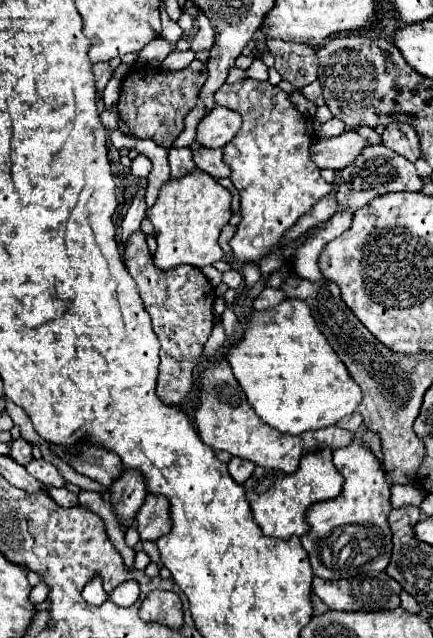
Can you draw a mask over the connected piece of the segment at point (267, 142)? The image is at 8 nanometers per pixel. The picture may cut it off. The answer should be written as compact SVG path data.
M245 77L239 83L225 83L215 95L217 105L243 115L243 127L223 149L223 159L231 167L231 181L241 195L241 223L229 241L235 257L243 263L259 263L285 237L285 233L329 191L331 185L319 175L309 159L313 137L305 129L307 117L289 101L287 93L269 81Z

